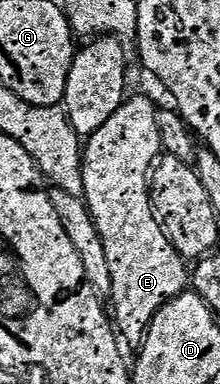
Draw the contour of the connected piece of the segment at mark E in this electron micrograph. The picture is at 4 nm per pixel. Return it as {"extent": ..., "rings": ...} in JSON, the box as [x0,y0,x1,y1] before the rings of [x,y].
{"extent":[82,96,189,348],"rings":[[[145,96],[126,99],[121,108],[86,139],[83,147],[82,195],[90,214],[95,218],[99,235],[105,244],[105,257],[109,260],[109,297],[115,304],[113,322],[122,341],[132,342],[135,348],[139,348],[147,337],[153,316],[157,316],[164,304],[184,293],[189,286],[188,263],[165,236],[161,224],[155,218],[155,210],[151,207],[150,175],[163,150],[158,133],[158,109]]]}

